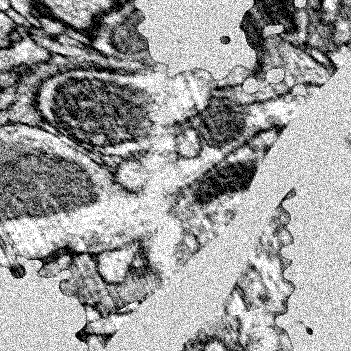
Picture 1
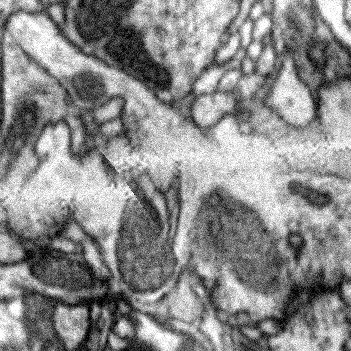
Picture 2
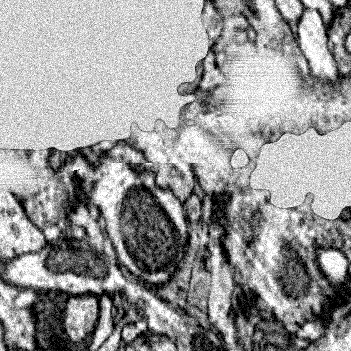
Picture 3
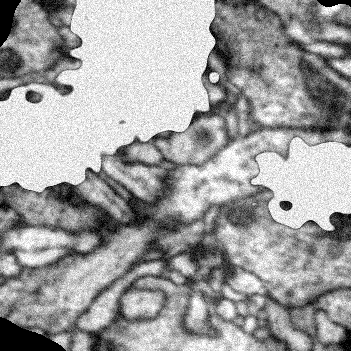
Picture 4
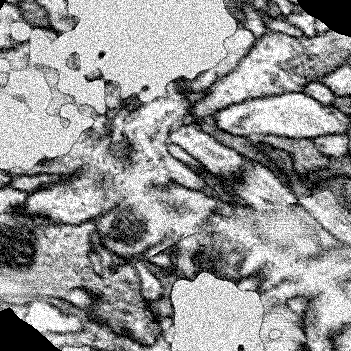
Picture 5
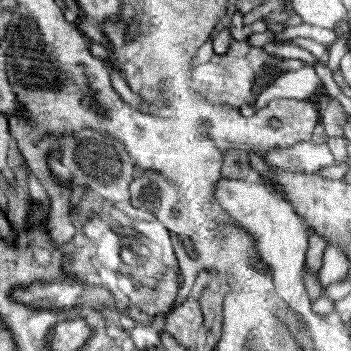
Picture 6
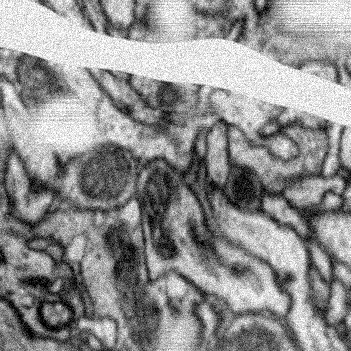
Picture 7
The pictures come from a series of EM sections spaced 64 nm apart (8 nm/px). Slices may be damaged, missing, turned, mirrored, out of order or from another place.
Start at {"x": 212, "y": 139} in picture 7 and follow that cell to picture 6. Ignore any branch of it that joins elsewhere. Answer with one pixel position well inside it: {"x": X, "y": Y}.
{"x": 206, "y": 164}

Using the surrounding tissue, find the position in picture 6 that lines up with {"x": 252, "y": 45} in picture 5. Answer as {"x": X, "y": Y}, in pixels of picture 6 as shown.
{"x": 325, "y": 172}

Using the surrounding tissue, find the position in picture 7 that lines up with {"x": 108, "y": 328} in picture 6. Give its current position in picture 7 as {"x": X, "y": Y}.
{"x": 80, "y": 317}

